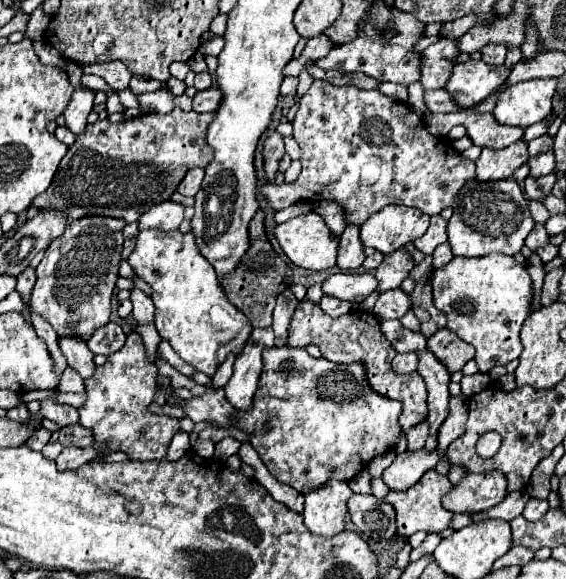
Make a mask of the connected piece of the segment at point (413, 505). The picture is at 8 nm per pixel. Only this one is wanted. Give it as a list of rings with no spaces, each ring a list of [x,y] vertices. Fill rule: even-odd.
[[[434,469],[426,471],[426,475],[416,483],[412,485],[410,489],[404,489],[404,491],[388,491],[388,495],[384,497],[386,503],[390,503],[396,511],[396,527],[398,527],[398,533],[400,535],[414,535],[416,531],[426,531],[426,533],[440,533],[448,527],[450,519],[454,513],[446,511],[440,503],[440,495],[444,495],[448,489],[452,487],[452,483],[448,481],[448,477],[444,475],[438,475]]]

